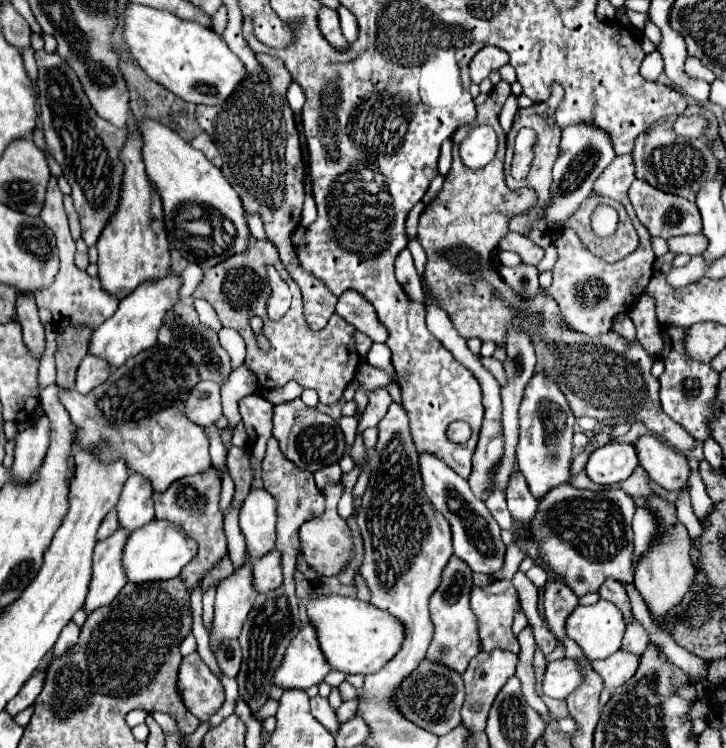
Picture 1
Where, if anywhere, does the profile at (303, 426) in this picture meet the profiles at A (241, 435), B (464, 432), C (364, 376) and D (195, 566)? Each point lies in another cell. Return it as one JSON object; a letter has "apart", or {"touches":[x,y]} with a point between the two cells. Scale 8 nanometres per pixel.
{"A":"apart","B":"apart","C":"apart","D":"apart"}

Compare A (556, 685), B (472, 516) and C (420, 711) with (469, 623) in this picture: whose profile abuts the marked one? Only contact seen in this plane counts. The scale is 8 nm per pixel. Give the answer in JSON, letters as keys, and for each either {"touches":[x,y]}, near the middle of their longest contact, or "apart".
{"A":"apart","B":{"touches":[464,561]},"C":{"touches":[444,664]}}

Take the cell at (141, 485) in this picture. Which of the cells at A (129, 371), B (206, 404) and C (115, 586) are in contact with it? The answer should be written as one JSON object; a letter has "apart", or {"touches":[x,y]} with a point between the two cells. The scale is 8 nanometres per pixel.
{"A":{"touches":[146,478]},"B":"apart","C":{"touches":[125,528]}}

